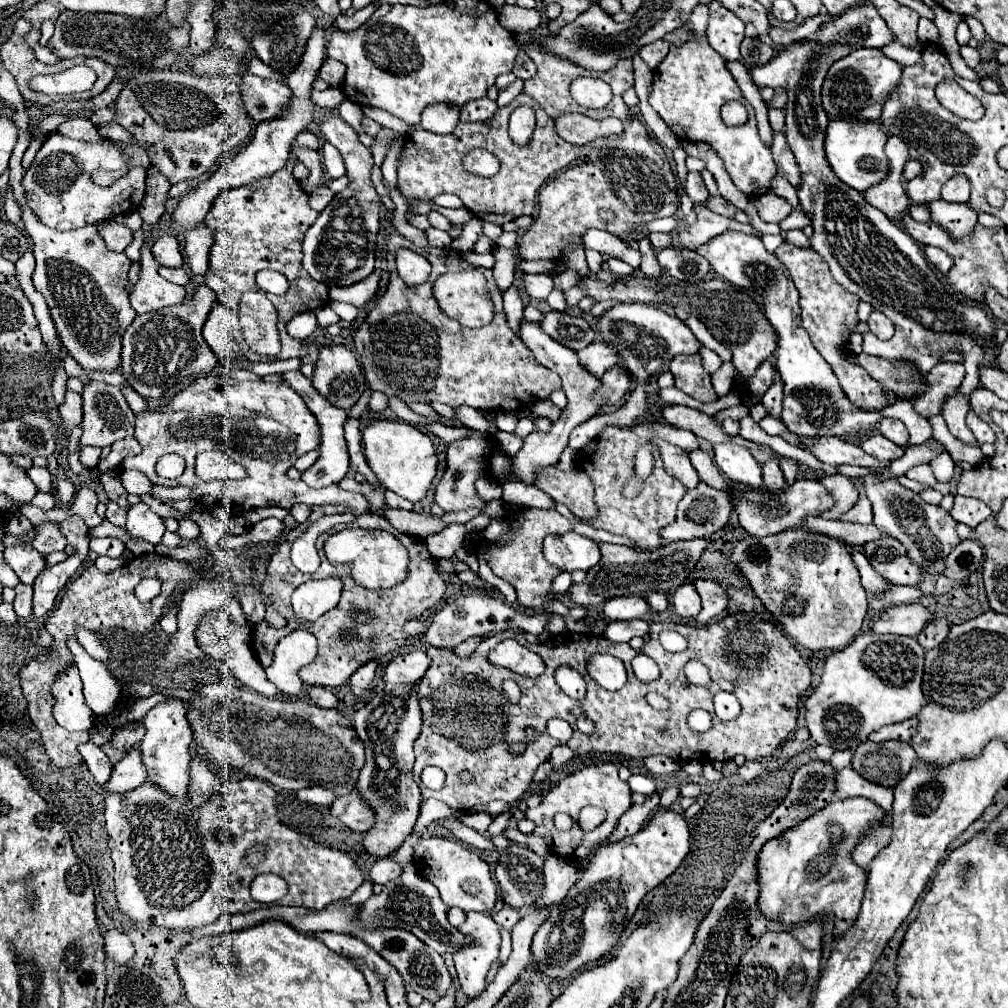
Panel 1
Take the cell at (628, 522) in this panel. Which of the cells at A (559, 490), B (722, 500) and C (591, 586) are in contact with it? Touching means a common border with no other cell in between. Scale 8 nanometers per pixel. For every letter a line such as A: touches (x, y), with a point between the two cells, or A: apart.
A: touches (593, 492)
B: touches (675, 517)
C: touches (649, 550)

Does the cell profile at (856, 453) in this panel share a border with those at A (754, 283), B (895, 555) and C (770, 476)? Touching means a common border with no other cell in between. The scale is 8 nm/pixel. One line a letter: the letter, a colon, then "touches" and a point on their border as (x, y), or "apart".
A: touches (828, 436)
B: apart
C: apart

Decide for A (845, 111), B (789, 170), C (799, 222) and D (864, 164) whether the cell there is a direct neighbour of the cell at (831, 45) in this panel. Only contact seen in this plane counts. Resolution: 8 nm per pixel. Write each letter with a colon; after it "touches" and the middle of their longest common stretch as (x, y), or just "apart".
A: touches (829, 68)
B: touches (794, 158)
C: touches (805, 214)
D: touches (832, 167)

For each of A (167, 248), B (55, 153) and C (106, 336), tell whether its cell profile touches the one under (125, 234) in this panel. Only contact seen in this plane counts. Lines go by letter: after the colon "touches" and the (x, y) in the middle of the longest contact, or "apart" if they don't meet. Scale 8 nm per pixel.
A: apart
B: touches (104, 219)
C: touches (105, 242)

